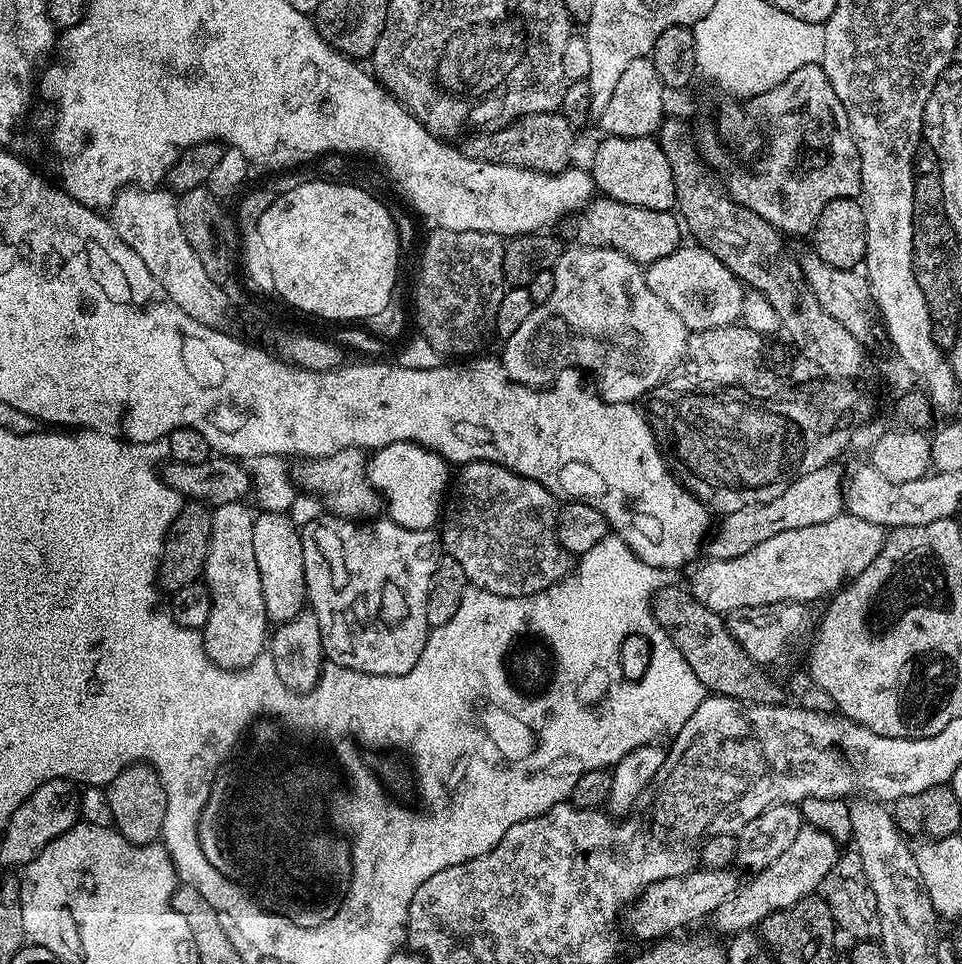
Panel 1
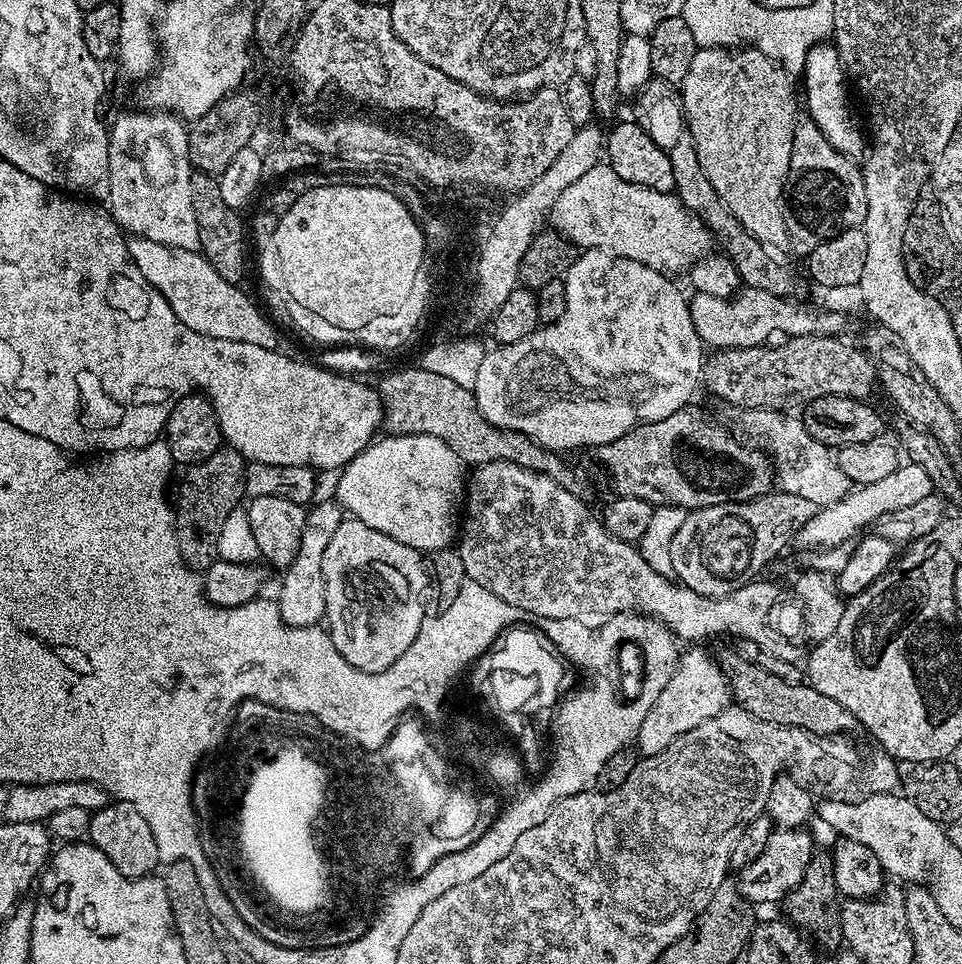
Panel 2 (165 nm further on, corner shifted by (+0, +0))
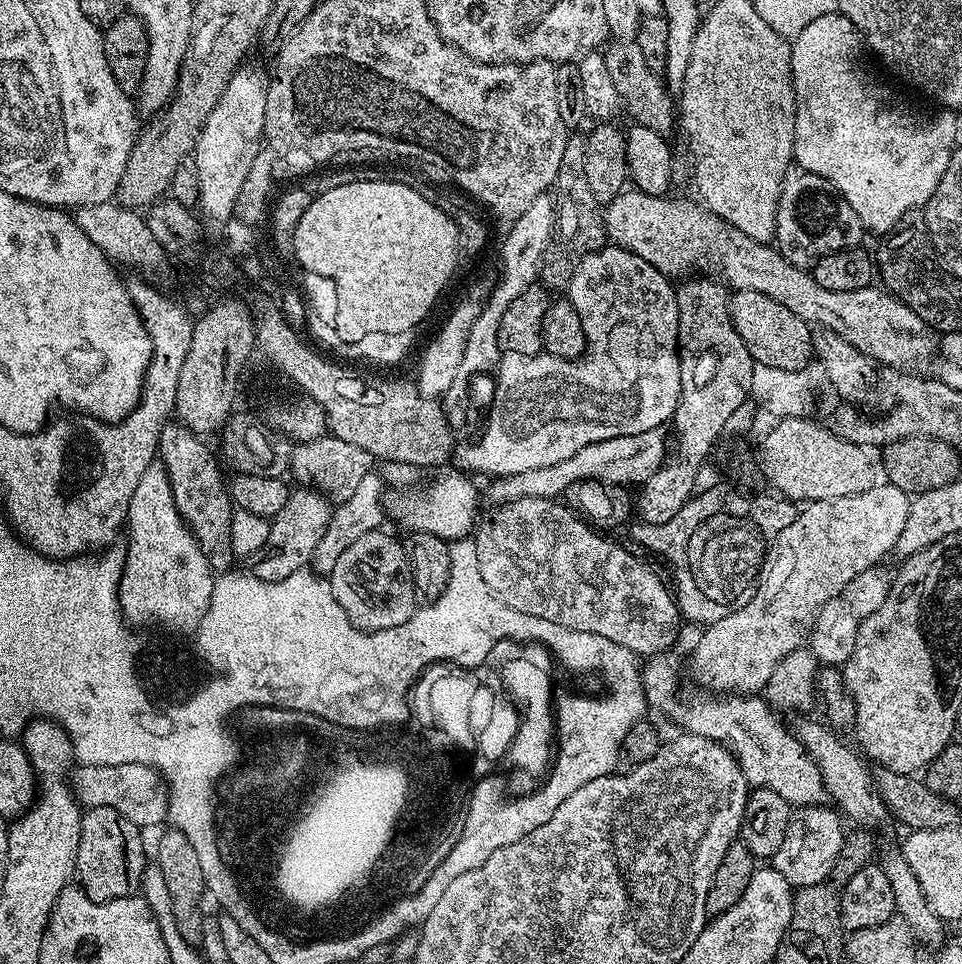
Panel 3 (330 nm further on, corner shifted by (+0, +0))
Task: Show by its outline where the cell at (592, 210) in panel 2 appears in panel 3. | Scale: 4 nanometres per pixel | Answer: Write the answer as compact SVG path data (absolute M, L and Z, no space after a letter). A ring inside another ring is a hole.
M639 190L621 192L602 212L607 239L641 256L663 276L684 278L692 273L703 274L719 278L732 290L758 290L758 294L774 298L774 302L786 306L786 310L798 314L809 325L829 328L841 335L872 362L885 364L885 369L916 370L919 364L933 359L933 329L910 306L887 291L876 286L845 292L826 290L826 286L818 286L811 271L791 264L779 248L746 238L742 230L708 211L703 203L695 199L668 199L667 195L651 196Z

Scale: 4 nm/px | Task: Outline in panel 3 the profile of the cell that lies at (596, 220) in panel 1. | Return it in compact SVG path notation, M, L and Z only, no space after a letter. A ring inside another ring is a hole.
M758 290L733 291L730 303L734 330L738 330L742 342L746 342L746 350L750 350L755 363L777 367L791 373L798 367L808 368L814 356L812 328L808 321L786 310L786 306L774 302L774 298L766 298L766 294L758 294Z

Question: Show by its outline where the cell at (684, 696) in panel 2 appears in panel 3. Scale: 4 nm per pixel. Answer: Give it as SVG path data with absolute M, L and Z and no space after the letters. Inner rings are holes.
M878 482L862 494L805 503L797 511L794 522L772 537L746 606L715 620L701 631L704 633L697 638L692 648L692 661L688 664L693 678L700 683L697 685L716 694L763 693L770 682L770 674L774 674L774 666L805 643L820 609L829 600L837 599L858 574L877 567L883 561L880 559L899 542L900 536L905 535L909 503L909 493L887 482Z

